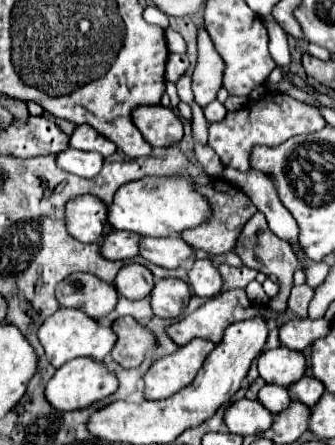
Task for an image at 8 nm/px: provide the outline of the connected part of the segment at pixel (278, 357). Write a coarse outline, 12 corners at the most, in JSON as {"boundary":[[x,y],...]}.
{"boundary":[[277,347],[257,359],[267,383],[289,387],[305,375],[301,351]]}

